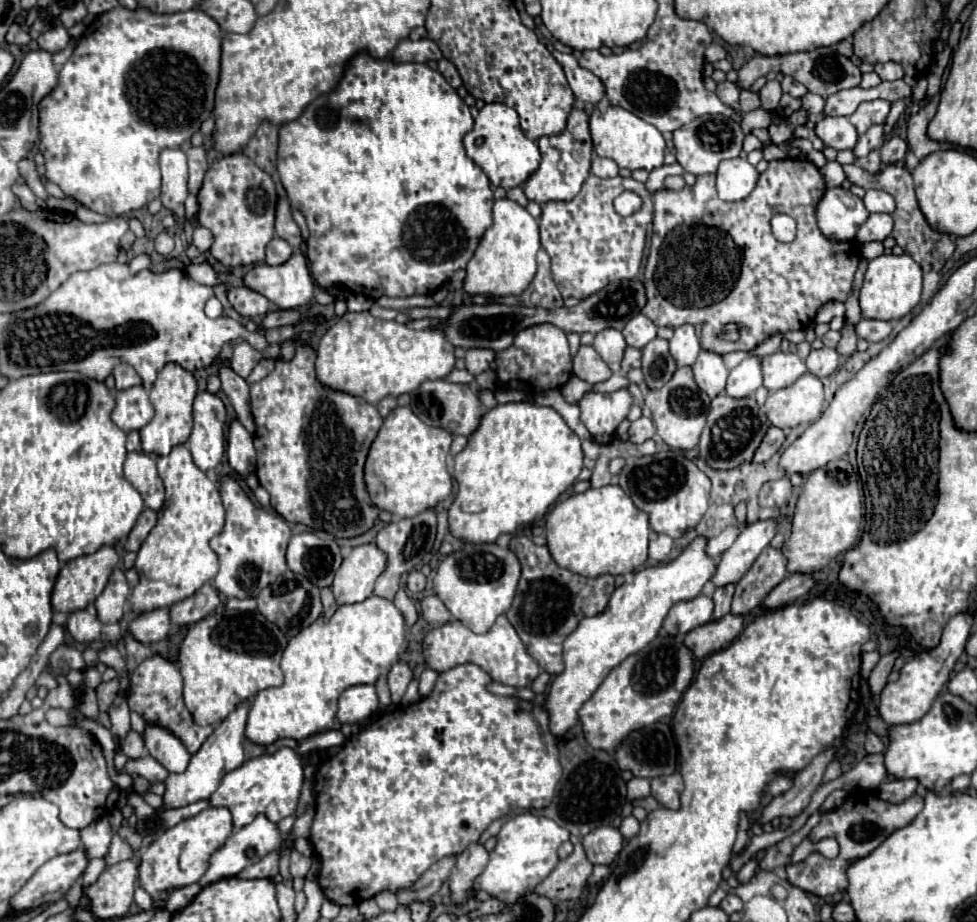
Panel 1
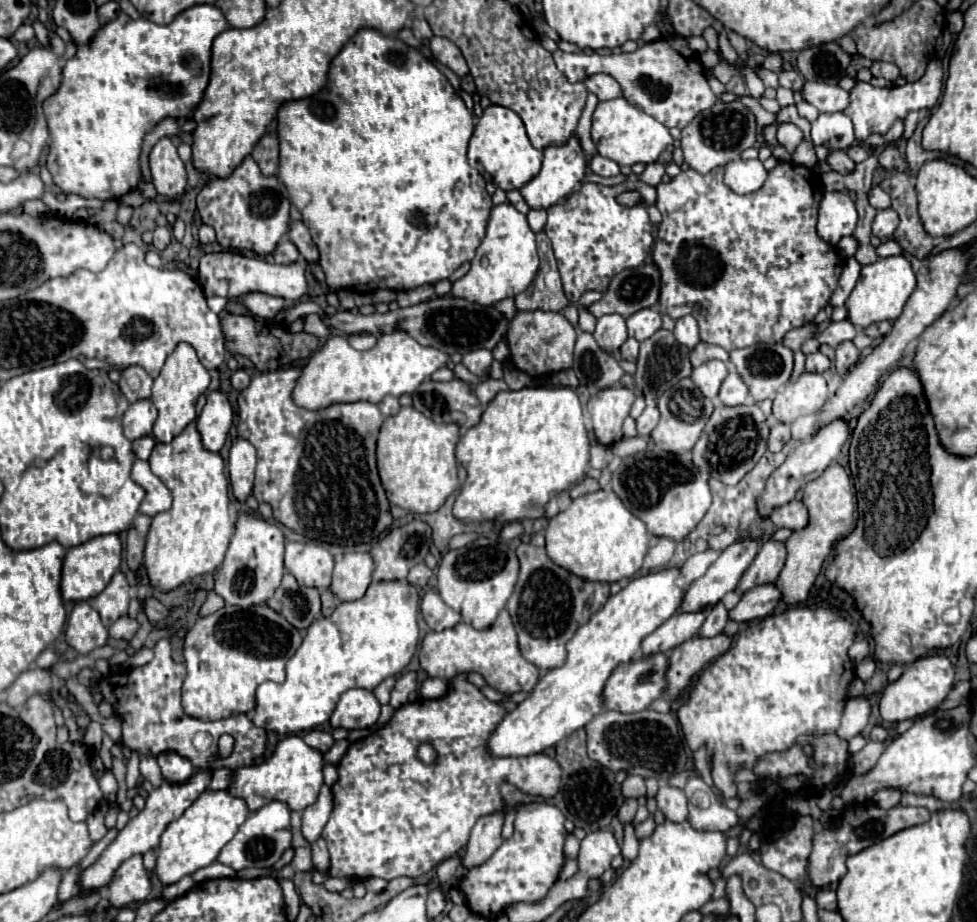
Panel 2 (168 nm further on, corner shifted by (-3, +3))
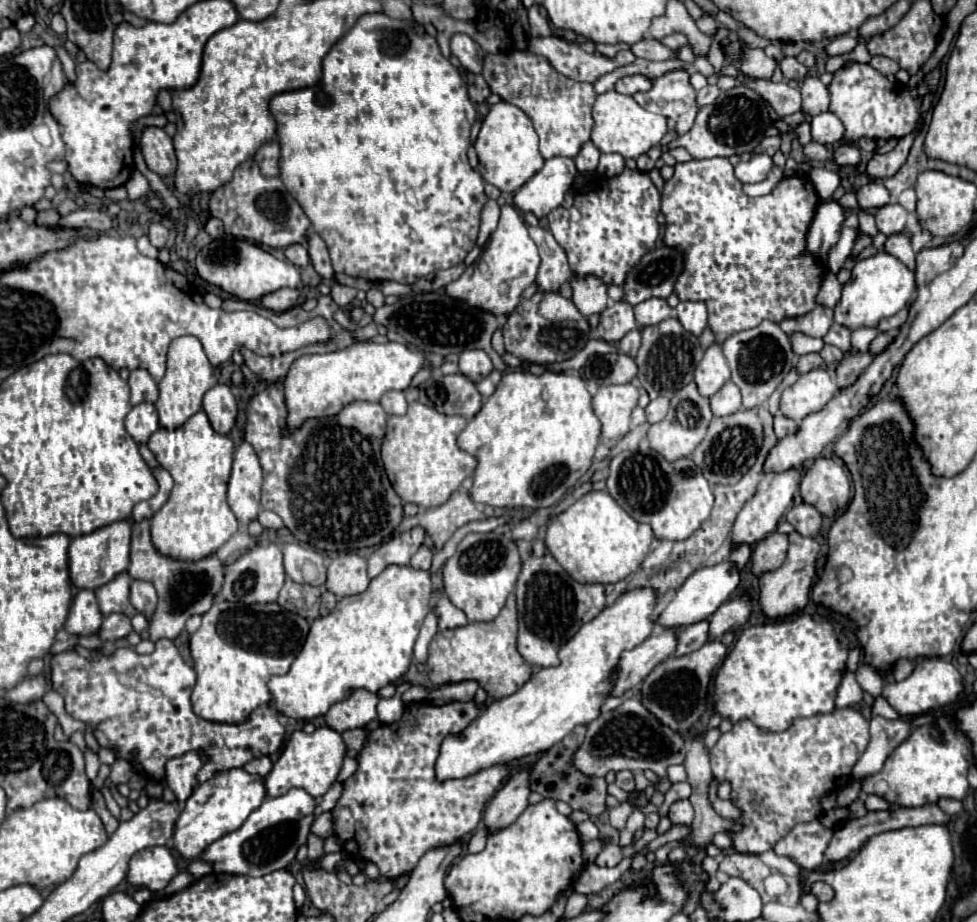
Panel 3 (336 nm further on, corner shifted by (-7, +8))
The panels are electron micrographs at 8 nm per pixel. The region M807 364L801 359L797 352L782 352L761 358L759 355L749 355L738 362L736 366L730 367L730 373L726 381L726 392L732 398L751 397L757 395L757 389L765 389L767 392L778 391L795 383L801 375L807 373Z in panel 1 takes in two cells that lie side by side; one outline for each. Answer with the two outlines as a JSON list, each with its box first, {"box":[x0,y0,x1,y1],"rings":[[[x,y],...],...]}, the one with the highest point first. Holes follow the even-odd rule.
[{"box":[762,352,807,392],"rings":[[[782,352],[762,358],[763,389],[767,392],[778,391],[795,383],[801,375],[807,373],[807,364],[797,352]]]},{"box":[726,355,763,398],"rings":[[[749,355],[730,367],[726,392],[732,398],[742,398],[757,395],[757,389],[763,389],[762,358]]]}]

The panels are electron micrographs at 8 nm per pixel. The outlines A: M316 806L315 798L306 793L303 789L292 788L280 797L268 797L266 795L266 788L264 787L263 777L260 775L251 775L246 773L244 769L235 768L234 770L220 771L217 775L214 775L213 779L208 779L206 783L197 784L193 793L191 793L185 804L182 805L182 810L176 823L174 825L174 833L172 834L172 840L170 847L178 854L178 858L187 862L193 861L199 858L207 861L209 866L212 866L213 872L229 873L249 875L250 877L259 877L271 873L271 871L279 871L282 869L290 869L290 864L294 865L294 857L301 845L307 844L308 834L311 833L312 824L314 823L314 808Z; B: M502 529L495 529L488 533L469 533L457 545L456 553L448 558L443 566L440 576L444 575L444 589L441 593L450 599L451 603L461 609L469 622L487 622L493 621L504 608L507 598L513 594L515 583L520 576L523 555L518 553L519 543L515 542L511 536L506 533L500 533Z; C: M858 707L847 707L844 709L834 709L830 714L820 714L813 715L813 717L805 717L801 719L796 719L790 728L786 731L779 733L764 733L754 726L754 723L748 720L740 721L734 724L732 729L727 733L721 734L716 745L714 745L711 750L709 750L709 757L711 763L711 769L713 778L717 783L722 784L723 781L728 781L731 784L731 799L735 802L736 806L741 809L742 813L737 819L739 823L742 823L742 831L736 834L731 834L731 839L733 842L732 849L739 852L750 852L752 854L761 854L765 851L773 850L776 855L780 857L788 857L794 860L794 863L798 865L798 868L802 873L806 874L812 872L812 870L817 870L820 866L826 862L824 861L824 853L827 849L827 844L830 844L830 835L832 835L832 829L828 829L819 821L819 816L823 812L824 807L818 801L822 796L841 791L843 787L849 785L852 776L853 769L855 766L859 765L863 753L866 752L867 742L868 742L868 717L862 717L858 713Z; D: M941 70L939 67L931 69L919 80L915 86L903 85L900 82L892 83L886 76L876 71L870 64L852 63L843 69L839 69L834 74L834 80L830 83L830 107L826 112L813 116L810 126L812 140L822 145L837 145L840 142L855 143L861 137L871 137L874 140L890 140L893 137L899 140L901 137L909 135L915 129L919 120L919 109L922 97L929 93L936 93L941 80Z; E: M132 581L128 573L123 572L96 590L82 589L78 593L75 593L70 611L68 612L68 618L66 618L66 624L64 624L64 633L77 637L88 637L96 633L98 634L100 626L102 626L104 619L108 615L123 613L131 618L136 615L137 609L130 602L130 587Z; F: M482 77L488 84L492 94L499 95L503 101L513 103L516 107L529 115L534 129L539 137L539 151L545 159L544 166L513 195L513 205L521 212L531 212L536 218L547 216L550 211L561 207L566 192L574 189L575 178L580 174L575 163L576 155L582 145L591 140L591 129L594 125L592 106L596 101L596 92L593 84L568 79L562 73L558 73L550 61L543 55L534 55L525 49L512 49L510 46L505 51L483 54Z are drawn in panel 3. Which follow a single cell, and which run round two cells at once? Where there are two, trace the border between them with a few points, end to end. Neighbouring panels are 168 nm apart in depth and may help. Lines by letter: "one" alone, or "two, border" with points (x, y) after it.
A: two, border (267, 796), (240, 826), (212, 842), (203, 851), (201, 857)
B: one
C: two, border (817, 819), (813, 818), (796, 824), (773, 845), (773, 849)
D: two, border (829, 110), (843, 124), (844, 140)
E: two, border (95, 590), (94, 595), (99, 611), (105, 617)
F: two, border (574, 158), (554, 155), (545, 160)

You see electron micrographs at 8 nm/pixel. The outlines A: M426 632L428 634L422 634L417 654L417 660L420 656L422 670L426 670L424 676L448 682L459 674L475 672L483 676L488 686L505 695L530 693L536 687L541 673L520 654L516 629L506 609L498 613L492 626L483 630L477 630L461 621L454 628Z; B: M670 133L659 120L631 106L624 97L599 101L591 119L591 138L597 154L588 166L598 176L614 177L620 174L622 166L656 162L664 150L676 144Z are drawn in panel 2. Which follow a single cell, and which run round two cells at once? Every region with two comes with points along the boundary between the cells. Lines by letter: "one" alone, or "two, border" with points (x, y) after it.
A: one
B: two, border (597, 153), (613, 159), (621, 166)

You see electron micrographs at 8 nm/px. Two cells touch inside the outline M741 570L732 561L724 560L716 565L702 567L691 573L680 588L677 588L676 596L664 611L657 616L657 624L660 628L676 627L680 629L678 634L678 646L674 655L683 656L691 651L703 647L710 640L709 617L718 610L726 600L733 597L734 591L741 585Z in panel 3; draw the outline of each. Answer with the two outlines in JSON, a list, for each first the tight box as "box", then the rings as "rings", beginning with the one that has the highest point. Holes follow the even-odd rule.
[{"box":[657,560,741,629],"rings":[[[729,560],[694,571],[684,584],[677,588],[676,596],[671,603],[657,616],[658,627],[683,629],[687,625],[709,619],[718,610],[718,607],[733,597],[734,591],[741,585],[740,574],[741,570],[738,569],[738,566]]]},{"box":[674,619,709,655],"rings":[[[703,619],[702,621],[698,621],[698,623],[687,625],[683,629],[680,629],[680,634],[678,634],[678,646],[674,655],[687,655],[691,651],[696,651],[698,648],[703,647],[709,640],[709,619]]]}]

